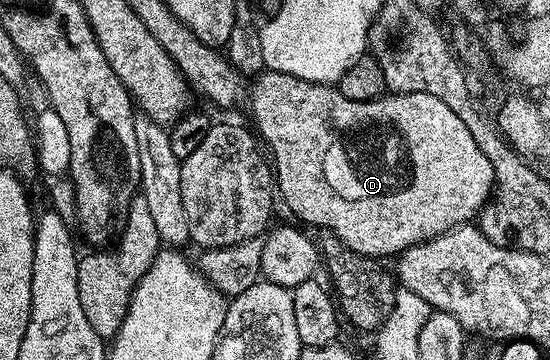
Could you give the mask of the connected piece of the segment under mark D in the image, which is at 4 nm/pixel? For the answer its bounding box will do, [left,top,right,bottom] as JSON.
[253,70,493,258]

